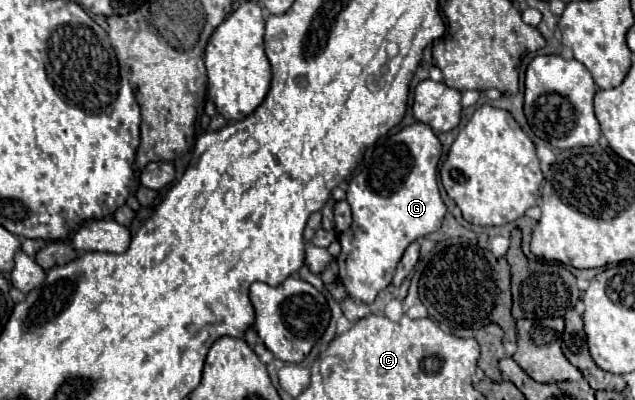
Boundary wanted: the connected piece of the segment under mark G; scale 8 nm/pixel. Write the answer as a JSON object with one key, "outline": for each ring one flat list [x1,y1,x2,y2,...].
{"outline":[[414,122,402,128,400,132,382,138,382,142,376,144,376,148,370,152,370,158,364,162,362,170,350,180,346,200,352,206,354,222,350,230,340,234,338,238,342,244,342,252,338,256,338,266,340,266,338,278,346,286,350,298,360,300,364,304,372,304,376,294,392,282,396,264,402,258,408,244,440,228,442,218,446,214,446,204,440,198,438,176,436,176,440,154,442,154,442,144,434,134,434,130,424,122]]}

